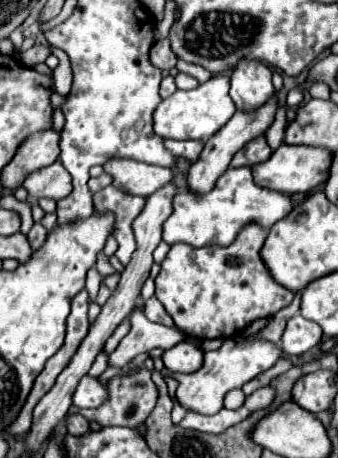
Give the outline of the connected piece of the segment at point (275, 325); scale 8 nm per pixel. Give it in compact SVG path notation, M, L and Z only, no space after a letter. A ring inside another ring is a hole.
M296 293L296 295L294 295L294 299L292 299L292 303L290 303L290 305L286 305L286 307L284 307L284 309L280 309L274 317L270 317L268 327L266 327L266 329L262 329L256 337L266 337L268 341L280 343L282 333L284 333L284 329L286 329L288 319L292 319L298 311L300 311L300 293Z

